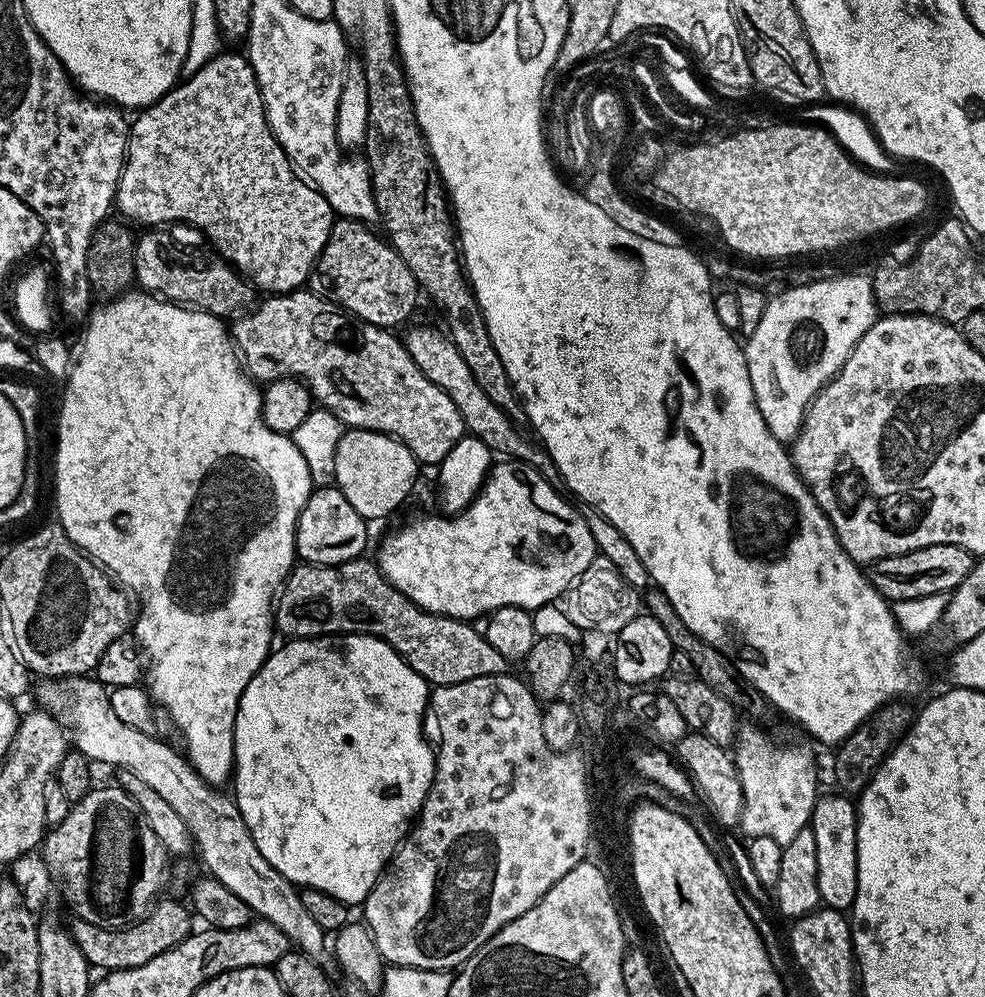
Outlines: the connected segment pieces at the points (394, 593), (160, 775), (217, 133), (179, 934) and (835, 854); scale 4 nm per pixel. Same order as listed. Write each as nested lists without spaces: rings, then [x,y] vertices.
[[[357,558],[347,560],[341,564],[331,564],[330,566],[322,566],[321,564],[297,563],[293,567],[291,574],[288,575],[284,582],[284,587],[278,593],[278,599],[274,604],[274,628],[277,633],[280,632],[284,638],[307,638],[310,636],[338,636],[341,634],[351,634],[353,636],[376,636],[379,640],[385,640],[396,653],[404,658],[423,680],[427,680],[429,685],[445,688],[451,684],[458,682],[470,682],[470,678],[486,678],[487,676],[502,676],[509,671],[510,662],[502,654],[498,654],[498,650],[494,650],[494,646],[490,646],[487,635],[483,631],[480,632],[467,620],[455,620],[449,616],[439,616],[433,612],[427,612],[418,607],[414,602],[410,602],[410,598],[406,598],[406,594],[402,594],[402,590],[398,590],[391,582],[385,578],[380,572],[379,563],[368,561],[368,558]]]
[[[73,676],[71,678],[49,679],[41,684],[41,688],[36,692],[37,698],[40,699],[39,707],[43,711],[49,712],[66,729],[67,735],[77,751],[82,753],[88,761],[96,764],[97,762],[117,764],[117,769],[135,774],[142,782],[146,782],[146,786],[150,786],[150,790],[155,790],[182,817],[182,822],[186,822],[192,835],[195,851],[197,853],[200,851],[205,866],[212,871],[209,872],[211,879],[226,886],[226,890],[238,894],[238,898],[242,898],[242,902],[246,902],[246,906],[250,906],[253,914],[259,919],[270,921],[273,926],[282,930],[289,943],[299,949],[305,957],[310,956],[308,958],[319,967],[326,970],[335,967],[335,957],[328,949],[328,938],[324,929],[318,926],[314,918],[310,917],[306,906],[302,906],[302,898],[297,885],[291,884],[285,876],[278,874],[278,870],[274,870],[274,866],[270,866],[270,862],[266,862],[266,858],[262,858],[258,846],[254,846],[254,838],[238,810],[235,799],[229,793],[227,796],[224,790],[207,784],[177,749],[176,753],[170,745],[163,744],[160,738],[147,736],[142,730],[138,730],[134,726],[126,726],[126,722],[121,722],[114,714],[114,710],[110,710],[109,689],[99,680]]]
[[[221,51],[212,60],[208,60],[204,66],[193,76],[187,77],[182,83],[177,83],[165,96],[147,105],[139,113],[135,121],[131,121],[128,129],[128,154],[124,157],[124,168],[120,172],[120,180],[116,183],[115,207],[120,208],[119,215],[125,221],[140,226],[172,226],[175,220],[181,220],[184,224],[193,224],[200,232],[208,235],[208,240],[213,249],[228,261],[241,276],[247,278],[257,289],[264,294],[279,294],[282,292],[295,292],[303,289],[308,283],[308,275],[312,273],[312,267],[322,254],[326,242],[330,238],[330,230],[334,223],[334,213],[330,202],[318,189],[313,188],[288,161],[287,154],[282,146],[274,138],[274,134],[268,125],[268,113],[264,110],[264,99],[260,93],[260,87],[256,81],[256,75],[247,55],[235,56],[232,52]]]
[[[163,900],[159,901],[158,906],[153,907],[145,920],[130,924],[123,931],[116,930],[110,934],[109,929],[94,926],[93,923],[78,918],[74,920],[73,926],[70,926],[70,933],[91,967],[104,968],[100,970],[137,968],[146,962],[163,957],[170,949],[177,948],[189,939],[193,931],[194,916],[189,905],[179,904],[176,900]]]
[[[821,795],[816,801],[810,827],[818,849],[818,894],[823,907],[839,912],[851,909],[858,890],[857,805],[847,795]]]

